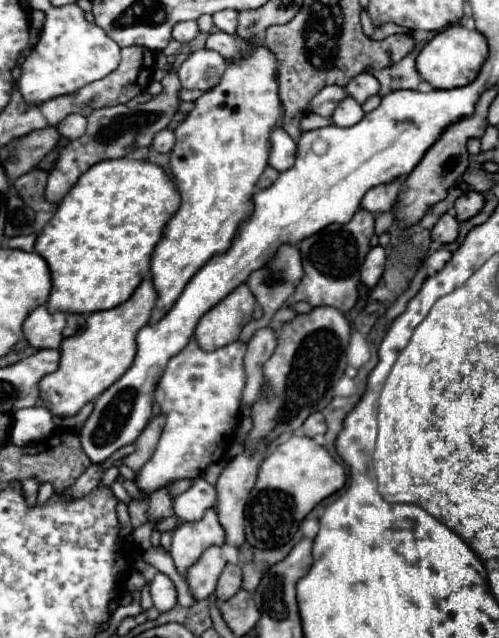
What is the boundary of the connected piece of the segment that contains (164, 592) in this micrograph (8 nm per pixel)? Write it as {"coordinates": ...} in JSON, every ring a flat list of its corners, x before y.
{"coordinates":[[158,572,156,578,150,582,150,594,158,612,168,612,176,606,176,588,172,580,162,572]]}

